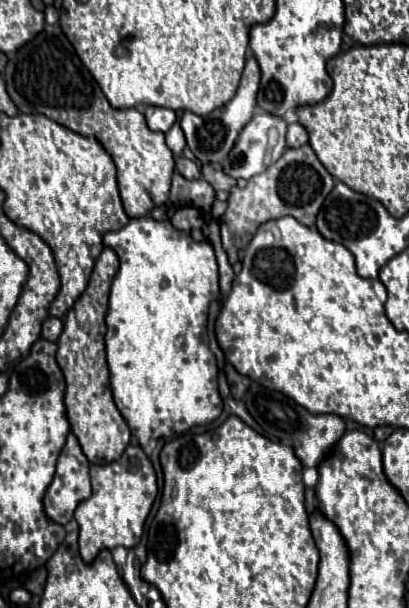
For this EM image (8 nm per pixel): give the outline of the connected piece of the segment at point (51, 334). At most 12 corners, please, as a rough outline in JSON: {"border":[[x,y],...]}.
{"border":[[58,317],[42,323],[42,337],[56,341],[64,325]]}

